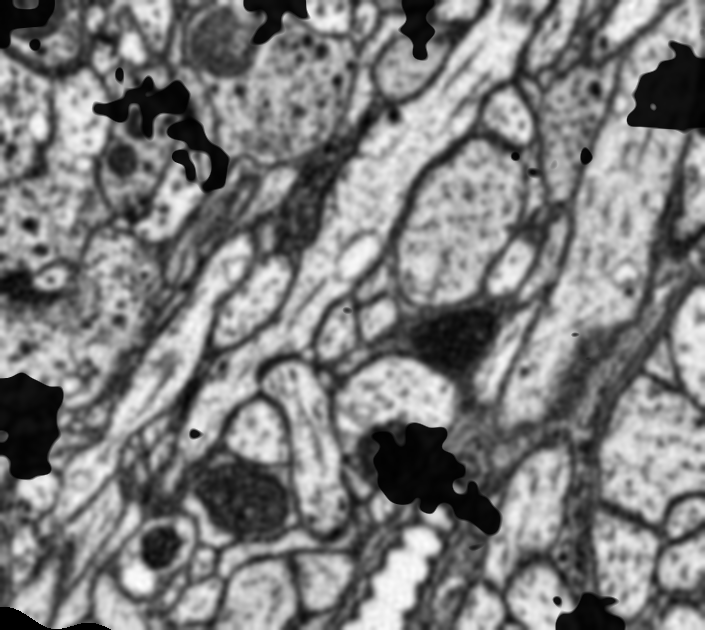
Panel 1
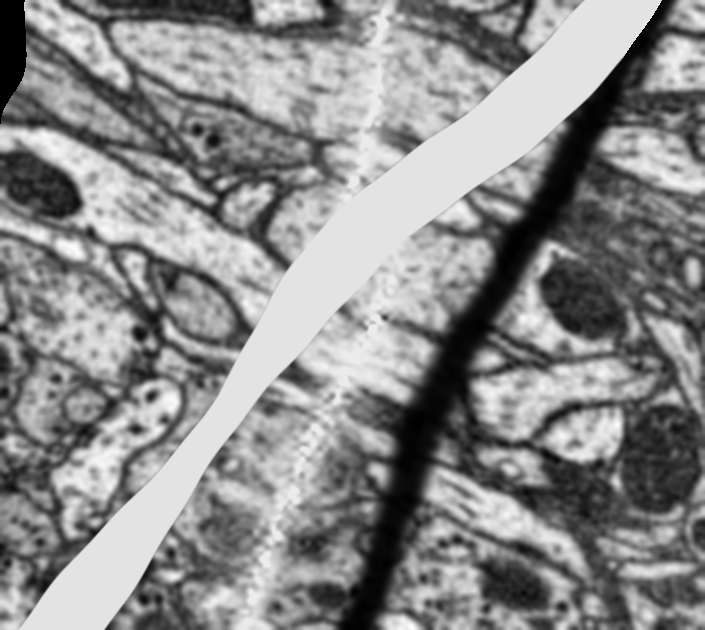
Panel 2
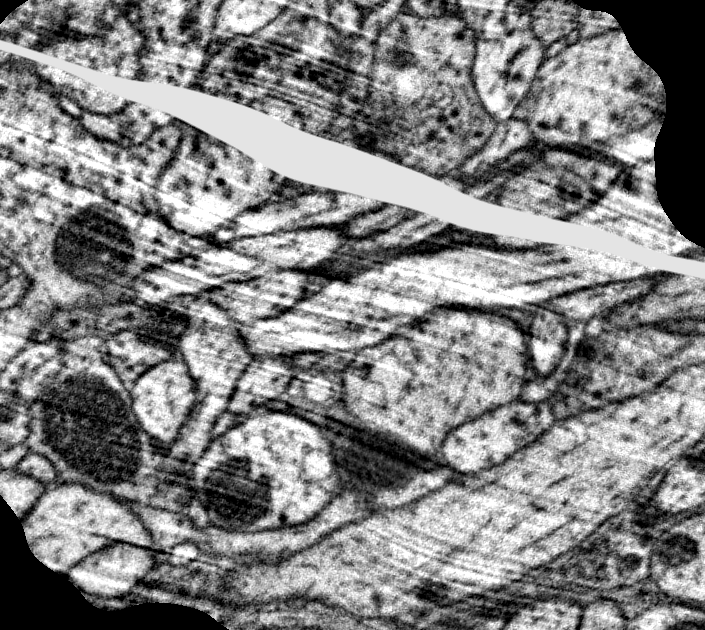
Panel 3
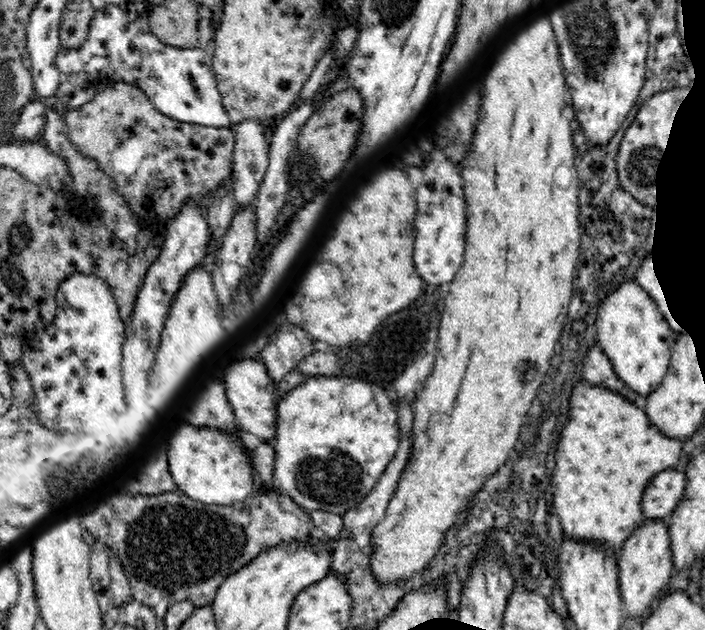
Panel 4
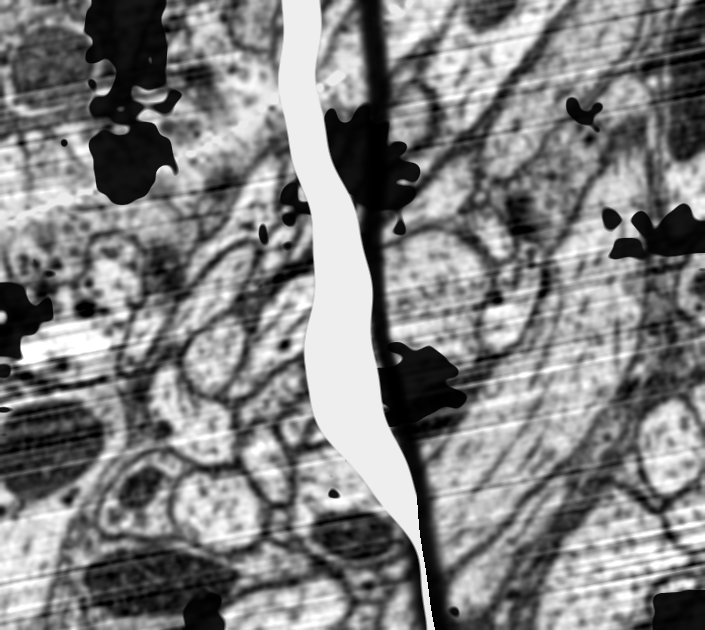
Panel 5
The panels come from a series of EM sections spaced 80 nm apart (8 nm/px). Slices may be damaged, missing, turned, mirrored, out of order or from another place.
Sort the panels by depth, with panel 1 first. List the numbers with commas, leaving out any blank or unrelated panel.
1, 2, 3, 4, 5

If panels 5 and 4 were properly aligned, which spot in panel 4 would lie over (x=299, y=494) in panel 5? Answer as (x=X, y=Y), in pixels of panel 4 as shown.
(x=287, y=439)

